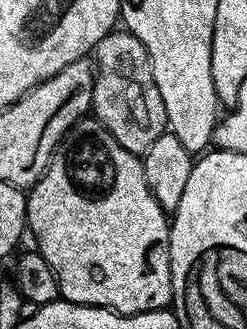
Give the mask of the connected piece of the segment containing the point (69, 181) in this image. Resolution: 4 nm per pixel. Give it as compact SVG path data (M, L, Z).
M82 119L65 134L61 144L53 153L45 173L38 180L36 185L28 190L25 202L25 220L28 232L33 233L37 240L36 252L47 259L51 271L55 271L55 279L59 283L59 294L64 300L76 305L94 305L100 309L111 309L114 313L156 313L164 310L173 299L173 284L171 283L171 267L169 266L169 227L170 218L159 207L155 195L151 195L151 187L147 187L147 175L142 158L138 154L119 147L119 143L95 119Z

